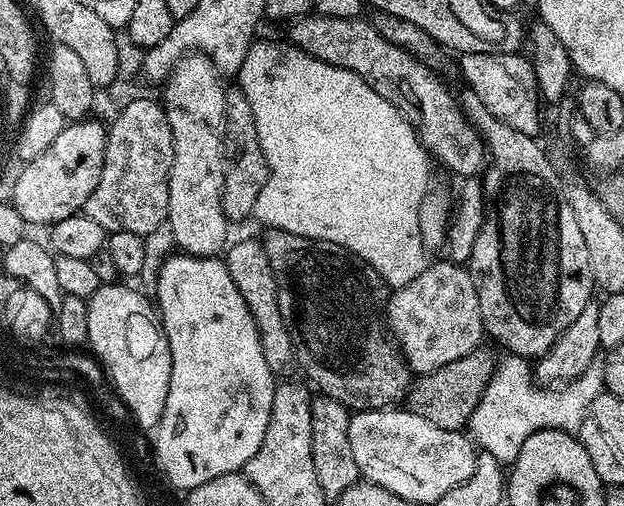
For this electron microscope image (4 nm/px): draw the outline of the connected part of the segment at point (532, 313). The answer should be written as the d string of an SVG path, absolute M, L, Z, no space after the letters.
M463 90L463 93L458 93L457 99L463 115L482 136L490 156L487 171L481 176L483 203L487 209L481 222L481 234L477 234L477 242L473 242L469 261L477 302L481 306L483 331L501 347L507 348L503 350L512 356L538 358L550 350L559 335L577 319L577 314L592 303L589 250L585 250L585 238L581 238L577 218L573 218L573 210L563 197L559 175L553 170L544 145L539 145L536 137L521 134L521 130L513 130L513 126L505 126L505 122L493 118L493 114L481 106L481 98L477 98L477 94Z

